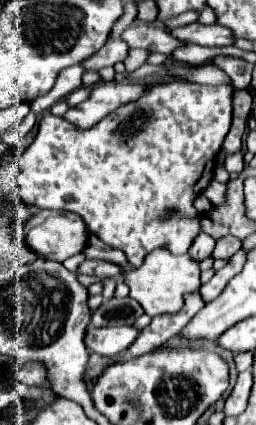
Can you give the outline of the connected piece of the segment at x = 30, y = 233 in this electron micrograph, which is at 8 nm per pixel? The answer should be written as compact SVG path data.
M36 211L26 221L26 243L38 255L48 259L64 261L82 249L88 243L88 227L80 215L70 211Z

